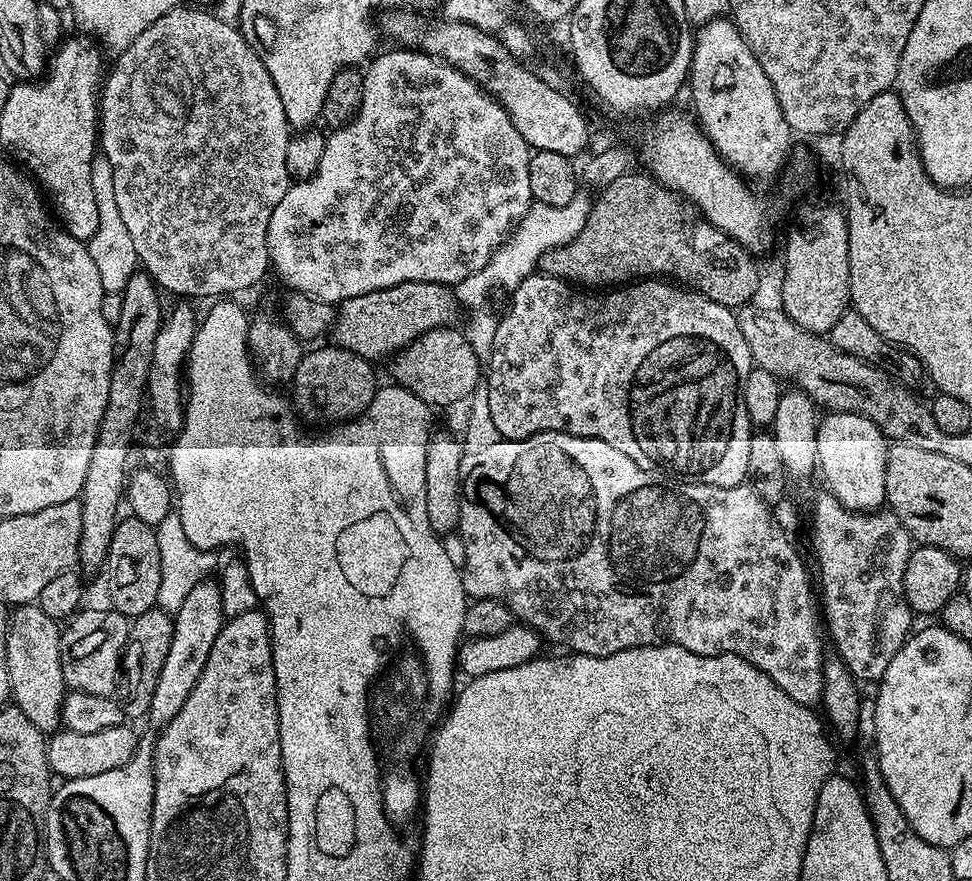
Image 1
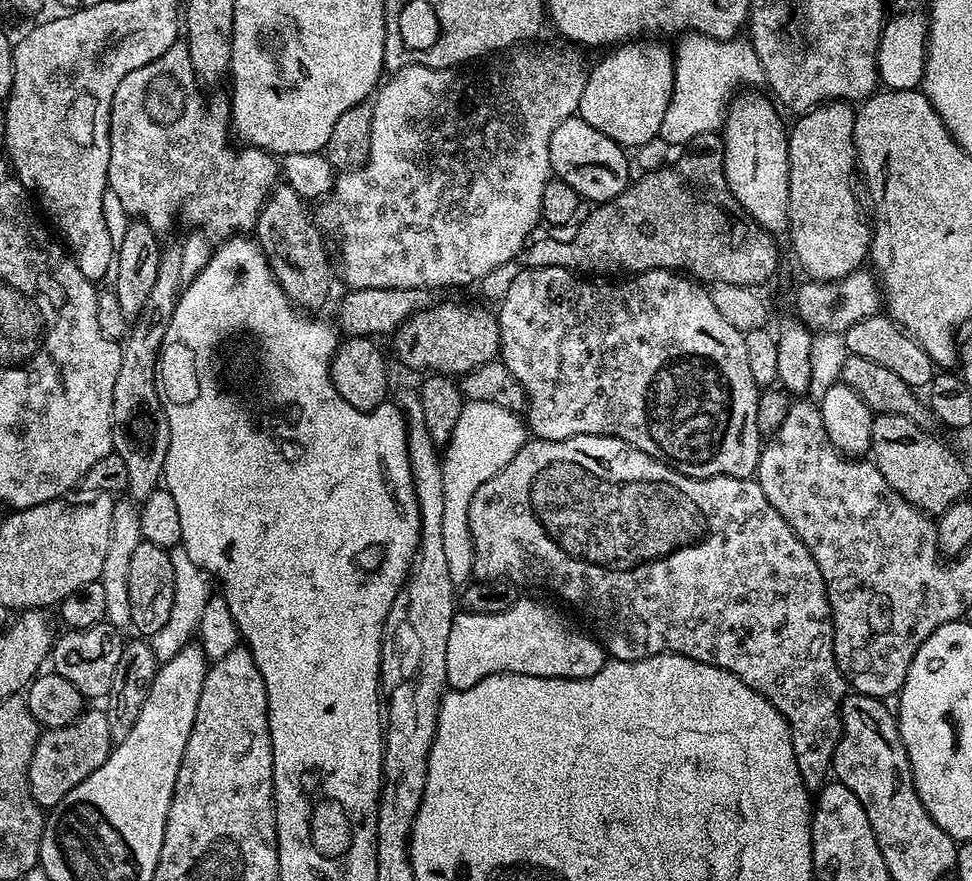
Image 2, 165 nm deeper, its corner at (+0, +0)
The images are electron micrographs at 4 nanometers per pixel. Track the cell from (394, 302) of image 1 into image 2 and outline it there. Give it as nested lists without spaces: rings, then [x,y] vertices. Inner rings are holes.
[[[448,300],[414,314],[394,333],[396,356],[408,368],[428,368],[432,374],[462,378],[478,366],[493,363],[500,354],[500,321],[484,308],[467,308]]]

